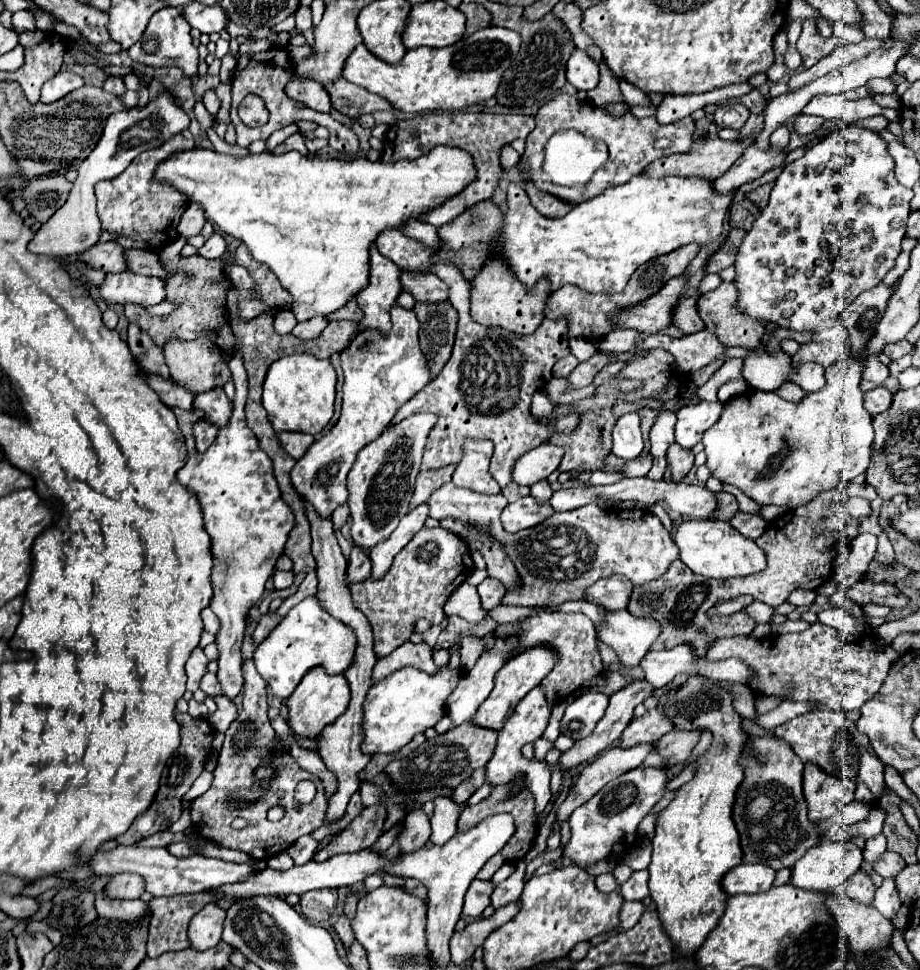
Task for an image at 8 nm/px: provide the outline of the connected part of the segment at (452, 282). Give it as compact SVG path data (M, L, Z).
M440 263L434 267L434 275L448 283L450 303L460 315L452 357L432 383L398 409L390 427L412 413L434 413L438 417L438 423L428 435L420 471L456 465L462 459L462 445L468 437L494 441L492 477L500 487L506 487L510 483L512 465L522 453L548 441L554 433L572 433L578 427L578 411L558 417L555 427L548 427L530 415L532 393L542 389L552 377L552 365L570 353L566 341L566 319L544 319L542 325L526 337L514 335L506 329L480 327L470 317L468 283L460 271L448 263Z

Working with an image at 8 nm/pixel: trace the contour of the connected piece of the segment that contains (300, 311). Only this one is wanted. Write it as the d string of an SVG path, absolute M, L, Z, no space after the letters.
M434 147L418 159L400 161L370 161L356 159L318 159L302 157L298 151L284 155L248 155L236 159L210 149L192 149L174 153L156 169L156 179L186 193L200 203L206 217L222 231L248 245L254 259L266 263L280 285L292 295L292 313L298 321L308 321L316 315L330 315L344 307L368 283L368 251L376 237L386 229L402 229L408 219L440 207L446 199L460 195L468 183L476 179L472 155L456 147Z

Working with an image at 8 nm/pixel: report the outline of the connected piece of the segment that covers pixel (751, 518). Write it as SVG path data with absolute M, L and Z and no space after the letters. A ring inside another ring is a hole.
M738 511L732 519L730 519L730 525L744 537L748 539L758 539L762 535L762 531L766 529L766 521L758 515L748 515L748 513L742 513Z

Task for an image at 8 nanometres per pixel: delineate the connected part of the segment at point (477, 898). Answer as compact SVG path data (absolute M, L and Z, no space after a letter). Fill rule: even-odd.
M474 879L472 885L468 887L466 897L464 897L462 915L478 919L482 915L482 911L490 905L492 891L494 891L494 885L490 881L478 881L478 879Z

